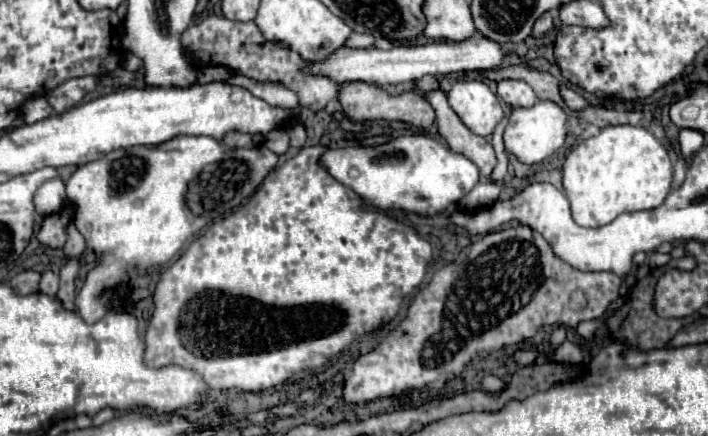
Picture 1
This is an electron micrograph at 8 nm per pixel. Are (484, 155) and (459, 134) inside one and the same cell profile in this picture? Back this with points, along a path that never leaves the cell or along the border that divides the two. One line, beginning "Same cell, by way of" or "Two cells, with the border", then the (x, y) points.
Same cell, by way of (469, 145)

